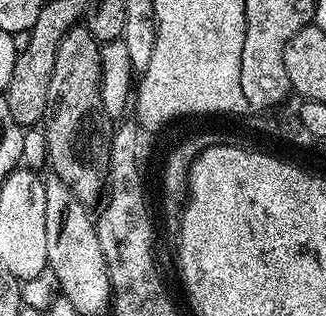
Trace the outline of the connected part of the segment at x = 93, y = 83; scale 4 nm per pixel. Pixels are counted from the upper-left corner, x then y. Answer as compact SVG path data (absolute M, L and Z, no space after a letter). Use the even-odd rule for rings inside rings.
M86 25L70 26L57 44L56 60L53 61L55 86L48 86L48 94L55 94L55 102L59 102L59 98L67 102L67 114L59 110L59 114L55 114L55 126L51 126L51 142L46 146L50 169L84 204L100 201L105 190L105 166L100 159L98 162L95 158L75 158L77 133L71 129L71 114L79 114L83 106L91 106L91 94L99 97L99 47L100 43ZM75 106L79 106L79 110L75 110Z

